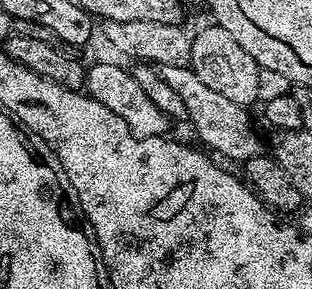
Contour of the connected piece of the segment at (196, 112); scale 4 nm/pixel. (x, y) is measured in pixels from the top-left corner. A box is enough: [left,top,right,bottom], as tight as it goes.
[161,64,260,161]

